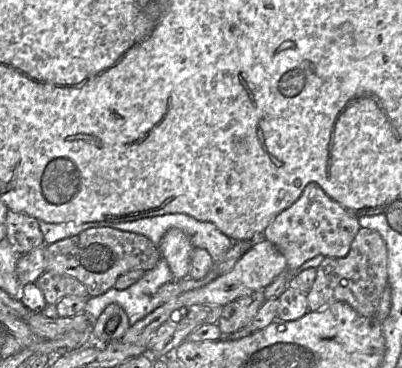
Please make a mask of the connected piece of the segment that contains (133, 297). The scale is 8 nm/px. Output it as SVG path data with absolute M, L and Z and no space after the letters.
M161 256L154 268L146 270L144 275L128 288L118 290L112 287L99 296L88 297L84 313L95 322L109 304L118 304L127 314L131 326L162 304L158 290L163 284L173 280L167 261Z

